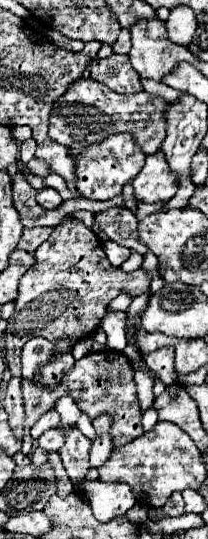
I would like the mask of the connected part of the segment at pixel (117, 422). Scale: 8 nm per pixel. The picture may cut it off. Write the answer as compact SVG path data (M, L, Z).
M99 351L99 353L89 353L83 359L75 361L75 365L65 373L63 381L57 387L53 387L53 389L39 387L39 385L31 383L29 379L21 381L25 415L27 415L25 417L27 423L25 423L23 447L21 447L21 451L25 455L31 453L31 435L29 435L29 429L33 427L35 419L43 413L39 405L55 405L55 401L63 395L65 389L71 389L71 395L77 401L79 409L83 413L87 413L91 419L97 417L97 415L101 415L101 413L111 413L113 415L111 435L113 435L113 445L115 447L127 445L127 443L131 443L133 439L137 439L137 437L141 437L145 433L145 429L141 425L141 407L139 407L137 391L135 391L135 383L133 383L133 365L131 365L131 361L123 353L117 353L117 351Z

